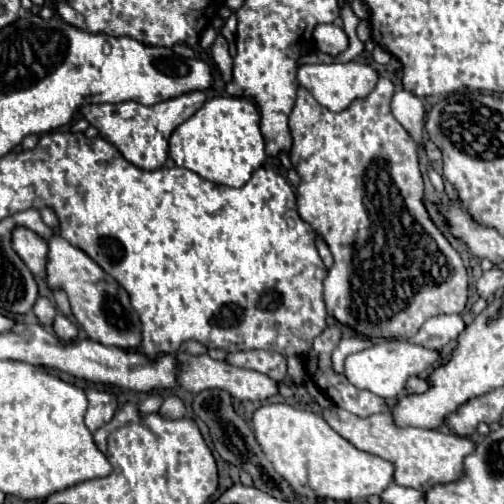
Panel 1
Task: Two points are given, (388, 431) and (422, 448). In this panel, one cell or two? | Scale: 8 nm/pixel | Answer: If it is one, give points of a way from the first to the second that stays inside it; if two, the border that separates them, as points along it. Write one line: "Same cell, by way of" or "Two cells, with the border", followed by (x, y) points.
Same cell, by way of (409, 446), (419, 452)

